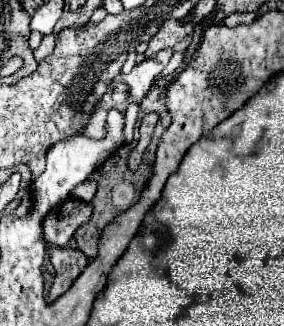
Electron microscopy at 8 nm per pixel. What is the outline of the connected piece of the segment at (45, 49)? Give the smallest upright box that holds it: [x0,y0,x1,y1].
[34,36,55,62]

